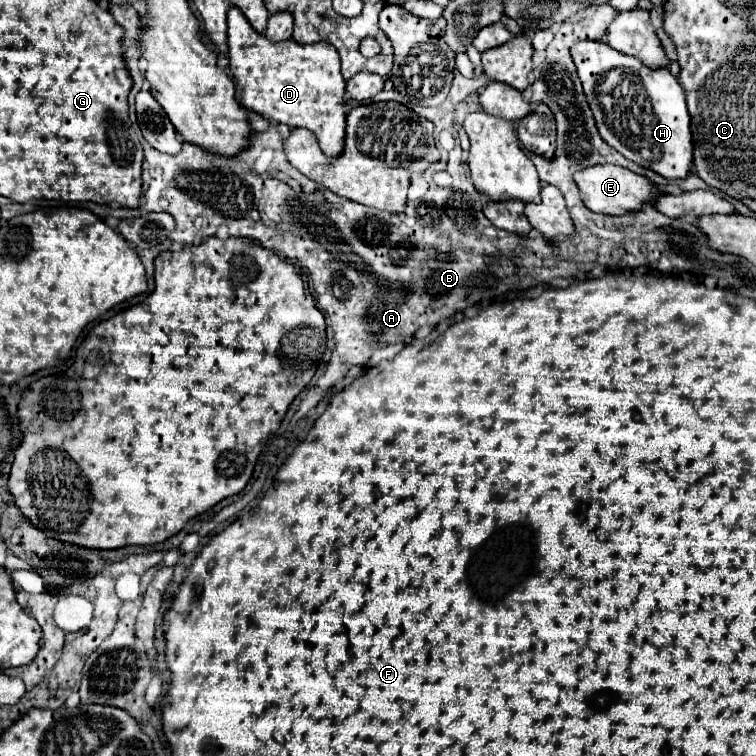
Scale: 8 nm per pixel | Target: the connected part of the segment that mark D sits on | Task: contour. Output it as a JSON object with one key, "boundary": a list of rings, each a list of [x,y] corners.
{"boundary":[[[238,8],[228,10],[228,60],[230,60],[230,76],[236,82],[236,100],[274,122],[288,124],[290,128],[302,126],[314,132],[318,138],[318,144],[326,156],[338,156],[344,146],[344,128],[346,128],[346,108],[344,108],[344,94],[346,94],[346,82],[340,74],[340,58],[336,54],[336,48],[326,42],[316,44],[296,44],[296,40],[286,42],[272,42],[264,34],[258,34],[246,16]]]}

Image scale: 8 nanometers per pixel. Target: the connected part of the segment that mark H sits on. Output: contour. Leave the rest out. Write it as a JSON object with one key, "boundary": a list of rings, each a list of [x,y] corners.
{"boundary":[[[580,40],[572,48],[586,100],[604,142],[624,158],[652,168],[664,178],[684,178],[692,164],[690,116],[684,90],[668,68],[648,68],[634,56],[616,52],[602,40]]]}

